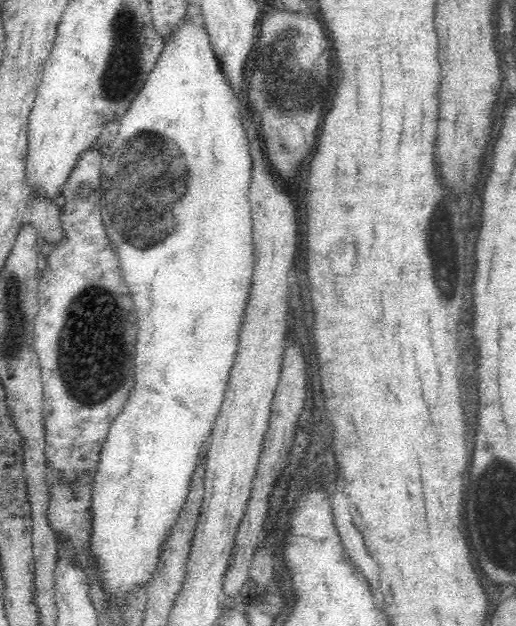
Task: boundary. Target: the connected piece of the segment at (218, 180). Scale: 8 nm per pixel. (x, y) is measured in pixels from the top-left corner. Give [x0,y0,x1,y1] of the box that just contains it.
[92,17,254,610]

